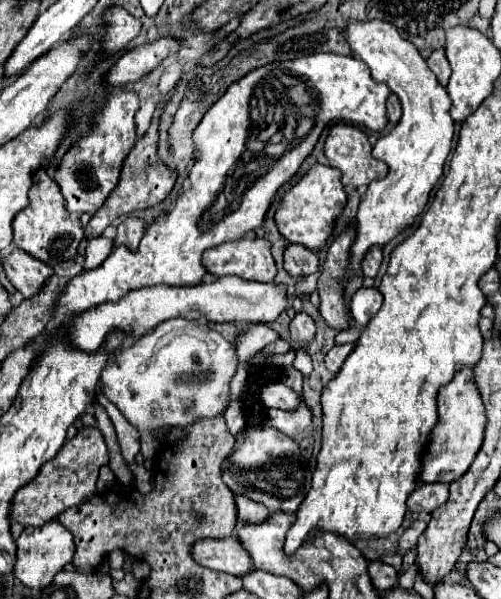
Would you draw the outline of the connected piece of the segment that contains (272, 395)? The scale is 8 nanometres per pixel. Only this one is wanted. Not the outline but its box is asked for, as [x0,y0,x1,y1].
[260,381,302,411]

